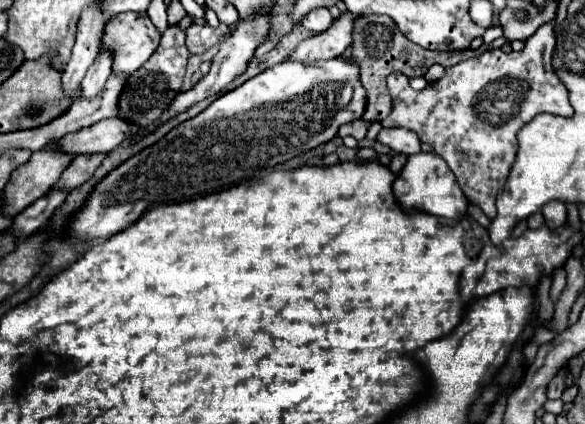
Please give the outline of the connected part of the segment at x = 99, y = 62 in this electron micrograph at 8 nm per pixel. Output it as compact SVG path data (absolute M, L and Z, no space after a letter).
M99 53L97 59L93 61L93 65L89 67L85 81L81 83L81 97L83 99L97 97L97 93L101 93L109 75L111 75L109 73L109 57L105 57L105 53Z

